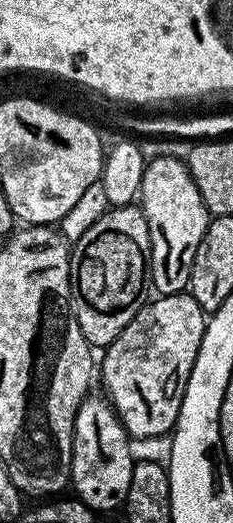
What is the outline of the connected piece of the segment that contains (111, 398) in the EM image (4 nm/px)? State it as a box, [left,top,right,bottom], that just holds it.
[98,293,206,440]

